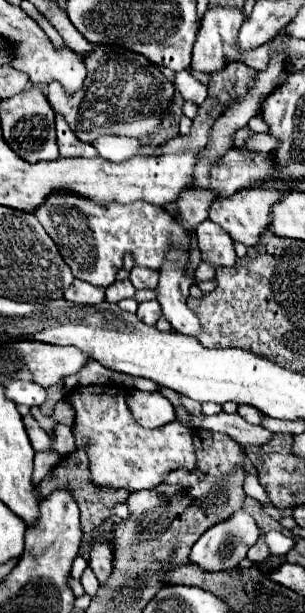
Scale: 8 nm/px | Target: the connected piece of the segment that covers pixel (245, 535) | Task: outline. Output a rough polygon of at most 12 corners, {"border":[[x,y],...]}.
{"border":[[244,509],[192,547],[204,571],[234,569],[260,537]]}

